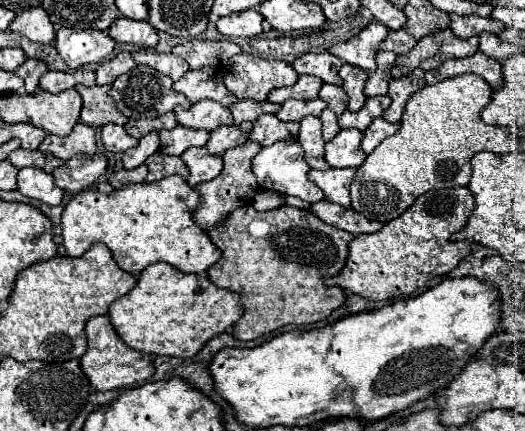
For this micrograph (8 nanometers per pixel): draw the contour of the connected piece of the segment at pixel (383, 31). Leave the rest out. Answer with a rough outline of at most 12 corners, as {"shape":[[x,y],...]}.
{"shape":[[369,23],[353,39],[333,45],[331,55],[373,71],[375,53],[389,29]]}

